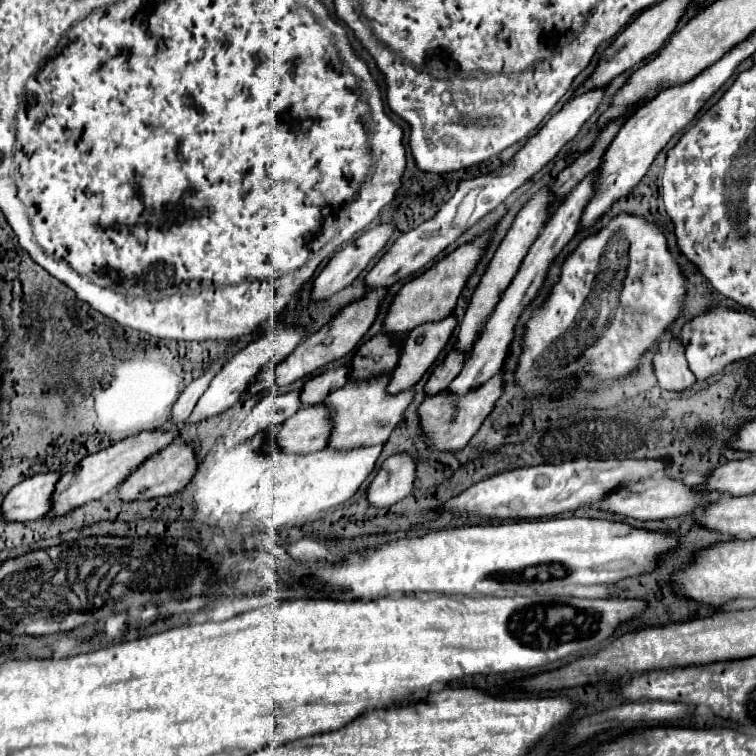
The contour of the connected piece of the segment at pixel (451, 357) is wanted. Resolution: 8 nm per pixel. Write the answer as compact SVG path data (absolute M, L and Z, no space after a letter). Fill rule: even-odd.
M452 349L448 353L448 357L444 359L444 363L438 365L434 369L434 373L430 375L430 379L426 383L426 395L440 393L440 389L446 389L450 385L450 381L456 379L458 373L462 371L462 365L464 365L466 359L468 359L468 353L462 353L458 349Z

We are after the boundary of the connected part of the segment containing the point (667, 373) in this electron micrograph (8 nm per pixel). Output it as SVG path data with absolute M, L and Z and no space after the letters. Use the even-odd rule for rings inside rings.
M680 339L660 341L652 357L652 365L654 365L654 375L658 379L658 385L662 389L682 391L694 385L696 381L684 357L684 343Z

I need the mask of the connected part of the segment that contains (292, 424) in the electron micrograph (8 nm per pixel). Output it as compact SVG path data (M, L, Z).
M324 403L302 407L278 427L274 433L276 445L292 453L312 453L316 449L324 449L332 433L332 419L328 411L330 409Z

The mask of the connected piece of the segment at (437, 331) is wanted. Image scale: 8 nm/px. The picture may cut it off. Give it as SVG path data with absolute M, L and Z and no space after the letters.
M454 313L442 321L428 321L414 327L412 333L406 335L400 361L392 375L392 389L408 389L408 385L418 383L446 347L456 327L458 319Z

